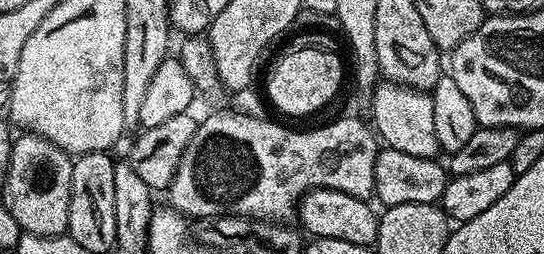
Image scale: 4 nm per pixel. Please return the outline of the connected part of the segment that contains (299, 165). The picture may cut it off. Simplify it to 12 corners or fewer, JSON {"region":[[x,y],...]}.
{"region":[[343,116],[298,132],[196,123],[165,196],[196,221],[287,222],[315,188],[367,200],[381,144]]}

